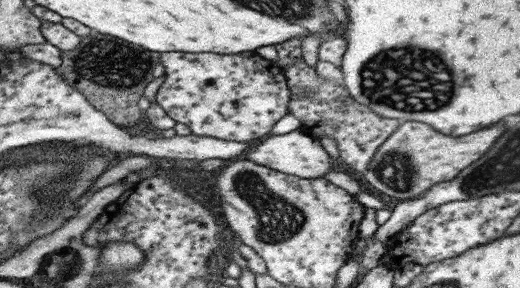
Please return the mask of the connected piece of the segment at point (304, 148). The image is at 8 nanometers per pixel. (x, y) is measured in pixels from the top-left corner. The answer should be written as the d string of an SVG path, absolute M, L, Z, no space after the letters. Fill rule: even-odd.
M301 129L282 135L269 134L263 138L260 144L253 144L252 151L247 152L245 157L246 160L253 161L256 165L306 180L323 178L324 174L333 171L331 159L320 146L319 140L304 133Z

